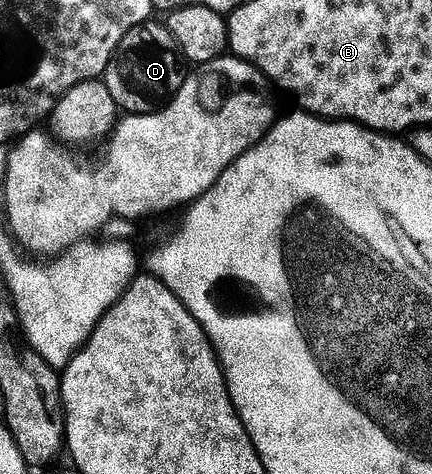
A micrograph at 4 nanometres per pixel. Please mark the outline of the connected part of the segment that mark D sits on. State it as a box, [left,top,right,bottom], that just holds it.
[104,20,188,114]

